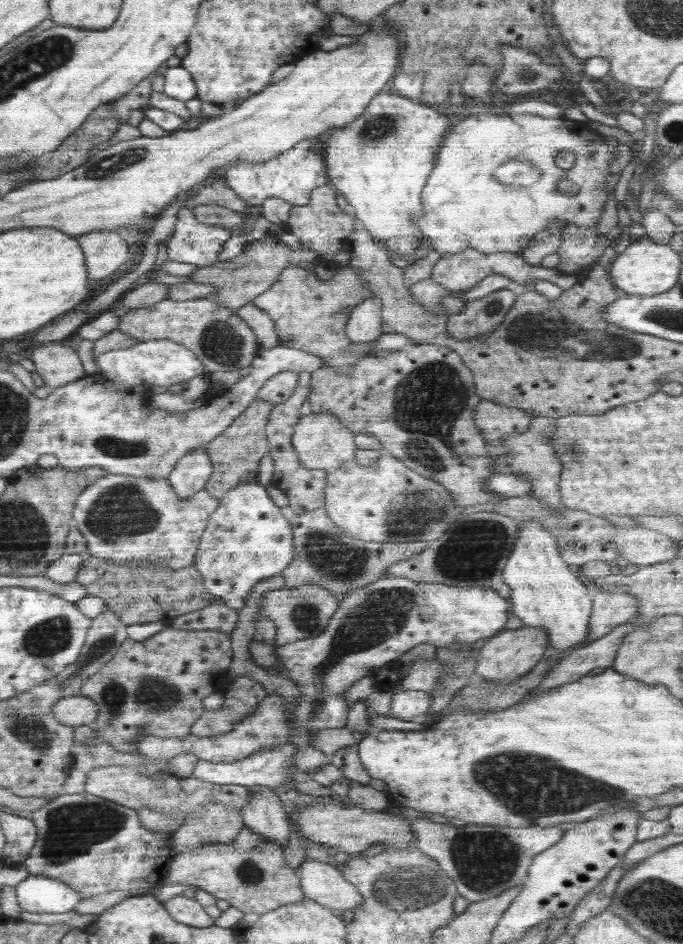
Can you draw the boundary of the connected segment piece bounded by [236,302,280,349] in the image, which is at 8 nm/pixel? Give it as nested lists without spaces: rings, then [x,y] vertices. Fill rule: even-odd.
[[[252,302],[236,310],[237,315],[254,331],[256,341],[263,349],[272,349],[279,345],[274,321],[269,313],[255,307]]]

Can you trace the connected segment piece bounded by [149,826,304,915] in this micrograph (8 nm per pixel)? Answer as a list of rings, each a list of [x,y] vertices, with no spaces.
[[[242,826],[233,842],[207,842],[195,850],[175,855],[168,863],[169,869],[160,884],[152,887],[149,892],[156,893],[164,884],[186,884],[205,890],[217,899],[226,900],[243,914],[266,914],[267,911],[300,902],[304,898],[298,873],[285,862],[284,849],[284,844],[266,842],[263,836]]]

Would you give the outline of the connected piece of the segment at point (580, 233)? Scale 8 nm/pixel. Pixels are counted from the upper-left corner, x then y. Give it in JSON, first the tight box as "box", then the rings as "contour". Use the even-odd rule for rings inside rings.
{"box":[555,222,646,275],"contour":[[[631,222],[629,229],[617,224],[616,228],[604,235],[598,232],[598,223],[590,229],[566,225],[561,234],[561,246],[557,250],[560,263],[555,269],[566,275],[585,273],[603,256],[606,247],[616,246],[623,230],[629,233],[631,243],[646,238],[642,224],[634,222]]]}

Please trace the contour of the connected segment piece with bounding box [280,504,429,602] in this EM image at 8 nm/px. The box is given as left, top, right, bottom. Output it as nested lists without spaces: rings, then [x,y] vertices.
[[[288,504],[280,508],[289,520],[293,534],[293,561],[281,572],[285,586],[298,588],[302,585],[318,585],[333,594],[338,602],[346,593],[369,585],[384,576],[390,566],[418,554],[429,544],[429,540],[409,543],[366,542],[345,533],[327,517],[325,507],[297,515]]]

